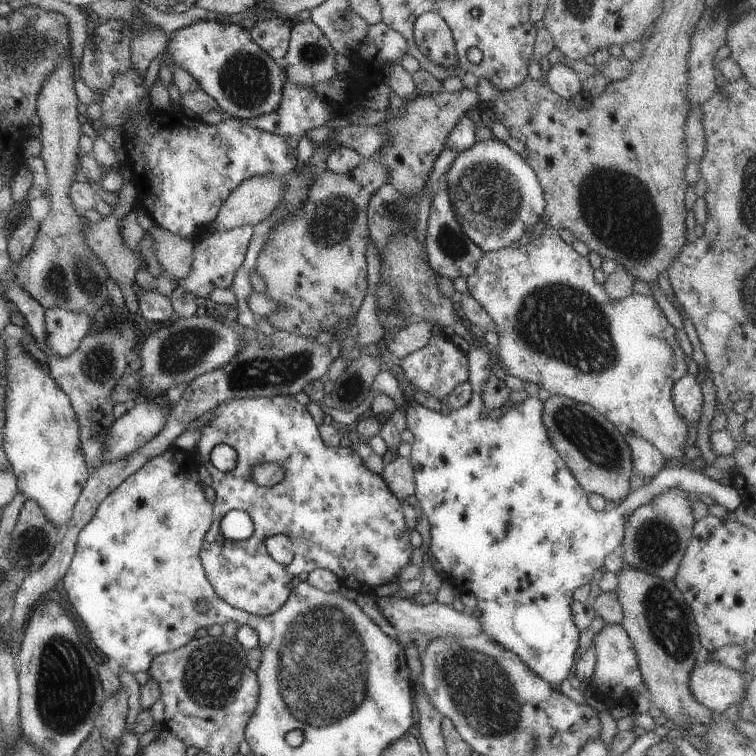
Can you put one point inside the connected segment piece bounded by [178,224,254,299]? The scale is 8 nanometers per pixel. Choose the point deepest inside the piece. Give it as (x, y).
(215, 262)

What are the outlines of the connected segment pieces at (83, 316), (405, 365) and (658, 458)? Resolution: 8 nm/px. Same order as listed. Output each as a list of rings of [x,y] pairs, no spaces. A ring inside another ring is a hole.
[[[62,307],[45,309],[45,333],[49,349],[61,357],[74,353],[91,328],[90,320],[91,316],[84,311]]]
[[[431,336],[428,344],[415,350],[399,362],[405,379],[411,380],[420,390],[428,392],[440,401],[461,382],[469,380],[469,362],[465,353],[454,341],[447,337]]]
[[[628,433],[625,437],[630,447],[633,467],[639,475],[654,478],[663,468],[663,454],[646,437],[634,433]]]

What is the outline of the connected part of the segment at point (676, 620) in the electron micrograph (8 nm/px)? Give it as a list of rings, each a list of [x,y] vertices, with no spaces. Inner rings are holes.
[[[625,565],[618,574],[619,585],[617,595],[623,610],[623,621],[621,625],[629,634],[637,652],[639,669],[643,676],[643,684],[652,706],[657,706],[662,713],[679,728],[679,734],[684,735],[684,726],[688,724],[713,724],[715,712],[701,705],[691,693],[689,680],[690,673],[704,654],[703,646],[698,632],[694,613],[689,608],[683,594],[678,590],[672,579],[661,579],[660,577],[645,573],[637,568]]]

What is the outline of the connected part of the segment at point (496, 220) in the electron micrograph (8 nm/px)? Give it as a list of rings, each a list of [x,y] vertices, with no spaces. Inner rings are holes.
[[[496,137],[477,140],[459,152],[445,176],[455,217],[484,253],[517,245],[544,215],[545,193],[534,169]]]

